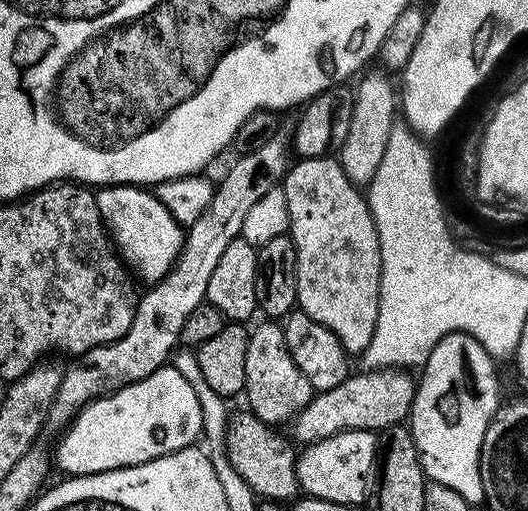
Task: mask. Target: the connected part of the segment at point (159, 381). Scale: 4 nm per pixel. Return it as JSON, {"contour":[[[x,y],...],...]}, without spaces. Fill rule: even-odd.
{"contour":[[[162,367],[146,378],[124,385],[82,406],[61,434],[55,465],[65,472],[62,474],[83,477],[86,473],[106,473],[112,469],[142,465],[156,457],[188,449],[202,436],[199,400],[177,369]]]}

